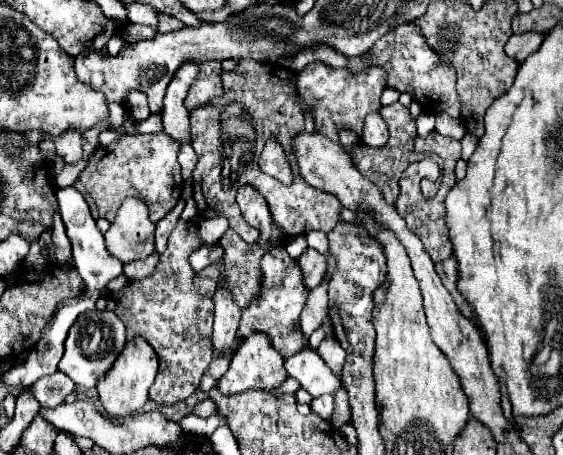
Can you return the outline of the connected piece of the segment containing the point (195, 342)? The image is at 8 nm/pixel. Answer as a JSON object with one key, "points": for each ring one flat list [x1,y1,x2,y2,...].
{"points":[[179,220,169,236,169,246,161,254,155,272,143,280,131,280,123,290,109,296,107,308,113,310,127,324,127,338,145,338,159,356,159,372,149,390,149,398,157,404,177,404,189,398,207,372,211,362,211,328,213,328,213,300,201,296,193,288,195,270,189,266,189,254,201,246,197,226]]}

